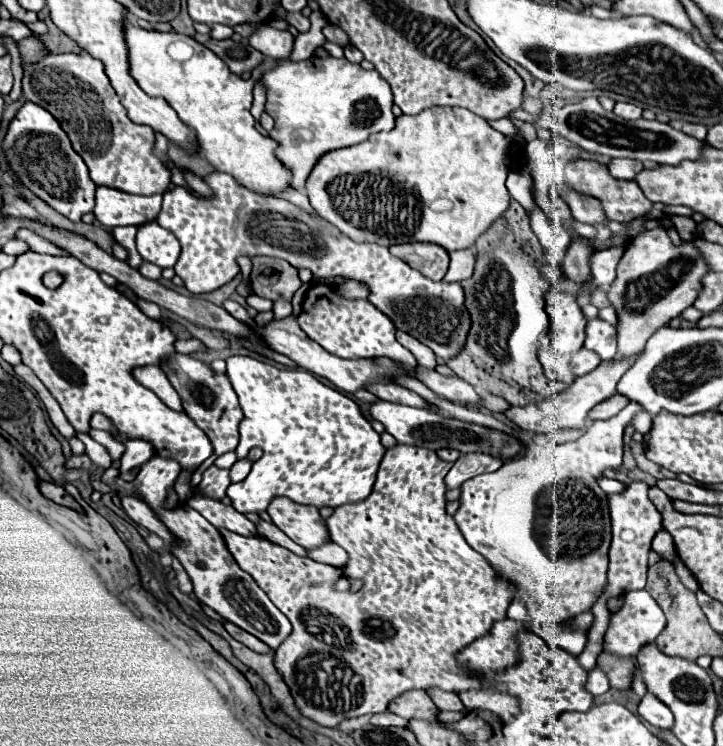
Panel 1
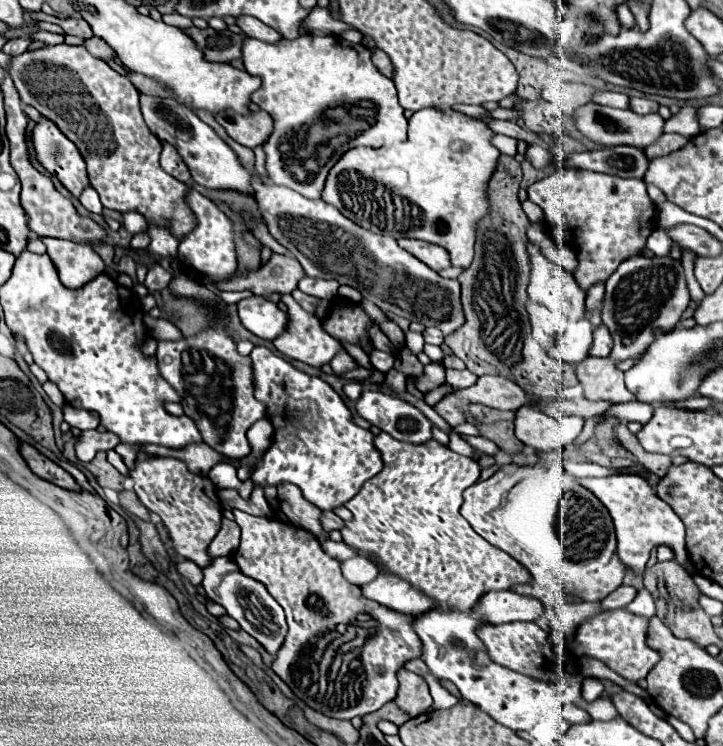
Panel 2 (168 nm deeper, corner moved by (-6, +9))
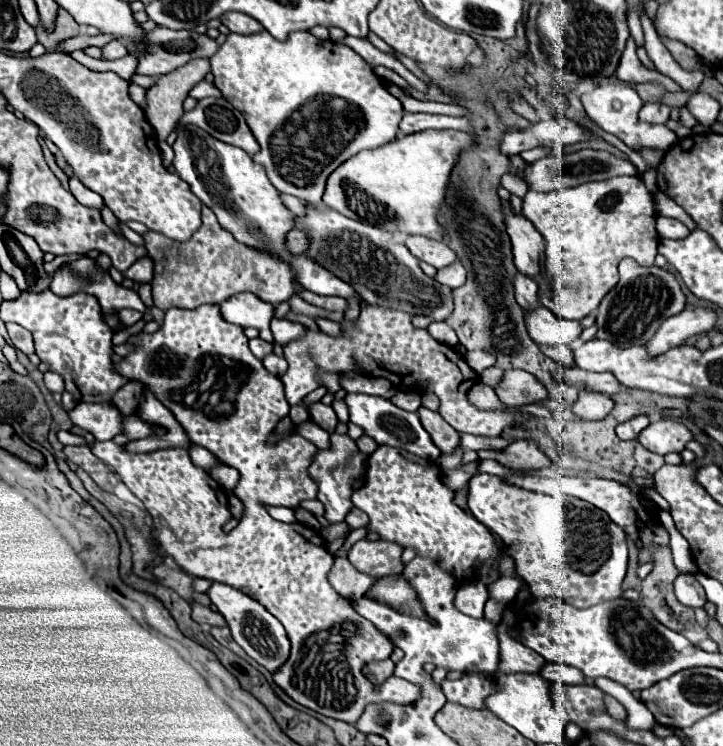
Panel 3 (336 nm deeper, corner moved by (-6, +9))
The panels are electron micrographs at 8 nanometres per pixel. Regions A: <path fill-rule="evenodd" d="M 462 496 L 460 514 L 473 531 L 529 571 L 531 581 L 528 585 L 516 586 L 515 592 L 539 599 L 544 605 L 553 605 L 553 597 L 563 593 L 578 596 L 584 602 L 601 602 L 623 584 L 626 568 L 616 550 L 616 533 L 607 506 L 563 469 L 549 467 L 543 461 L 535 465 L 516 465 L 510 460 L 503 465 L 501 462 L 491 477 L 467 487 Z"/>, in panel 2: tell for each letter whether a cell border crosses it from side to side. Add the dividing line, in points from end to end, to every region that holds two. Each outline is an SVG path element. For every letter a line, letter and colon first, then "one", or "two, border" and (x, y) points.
A: one

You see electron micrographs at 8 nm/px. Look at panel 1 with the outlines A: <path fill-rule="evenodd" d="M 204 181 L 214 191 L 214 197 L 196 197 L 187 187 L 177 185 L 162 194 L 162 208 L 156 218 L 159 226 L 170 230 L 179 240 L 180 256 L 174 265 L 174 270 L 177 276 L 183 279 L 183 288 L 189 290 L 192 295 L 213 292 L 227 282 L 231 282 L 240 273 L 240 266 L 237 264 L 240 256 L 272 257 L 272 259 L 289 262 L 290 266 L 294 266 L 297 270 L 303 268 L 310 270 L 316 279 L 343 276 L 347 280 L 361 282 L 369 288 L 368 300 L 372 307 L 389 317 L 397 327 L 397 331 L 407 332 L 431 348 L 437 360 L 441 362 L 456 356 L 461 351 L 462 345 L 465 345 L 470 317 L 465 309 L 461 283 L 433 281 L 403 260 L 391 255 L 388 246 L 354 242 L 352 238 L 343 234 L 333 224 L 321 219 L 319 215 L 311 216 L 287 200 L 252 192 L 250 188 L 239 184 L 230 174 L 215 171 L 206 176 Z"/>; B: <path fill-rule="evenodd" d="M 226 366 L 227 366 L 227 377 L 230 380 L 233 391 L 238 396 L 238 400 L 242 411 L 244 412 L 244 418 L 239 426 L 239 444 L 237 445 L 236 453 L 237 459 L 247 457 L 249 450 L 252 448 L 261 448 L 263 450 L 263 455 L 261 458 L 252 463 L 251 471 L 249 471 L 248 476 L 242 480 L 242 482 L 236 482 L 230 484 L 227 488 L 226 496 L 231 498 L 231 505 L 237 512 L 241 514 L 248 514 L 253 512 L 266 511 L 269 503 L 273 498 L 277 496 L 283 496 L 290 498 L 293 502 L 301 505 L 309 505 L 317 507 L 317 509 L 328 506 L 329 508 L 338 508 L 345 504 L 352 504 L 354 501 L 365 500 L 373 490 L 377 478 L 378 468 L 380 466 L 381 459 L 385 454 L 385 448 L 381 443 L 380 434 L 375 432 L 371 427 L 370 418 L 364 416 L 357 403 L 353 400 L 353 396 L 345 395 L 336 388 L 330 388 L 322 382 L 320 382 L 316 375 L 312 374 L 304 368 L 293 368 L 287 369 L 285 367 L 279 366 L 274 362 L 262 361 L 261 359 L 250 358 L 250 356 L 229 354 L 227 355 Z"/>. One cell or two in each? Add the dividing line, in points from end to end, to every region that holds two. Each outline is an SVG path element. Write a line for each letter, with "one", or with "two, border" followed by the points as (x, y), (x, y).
A: one
B: one

